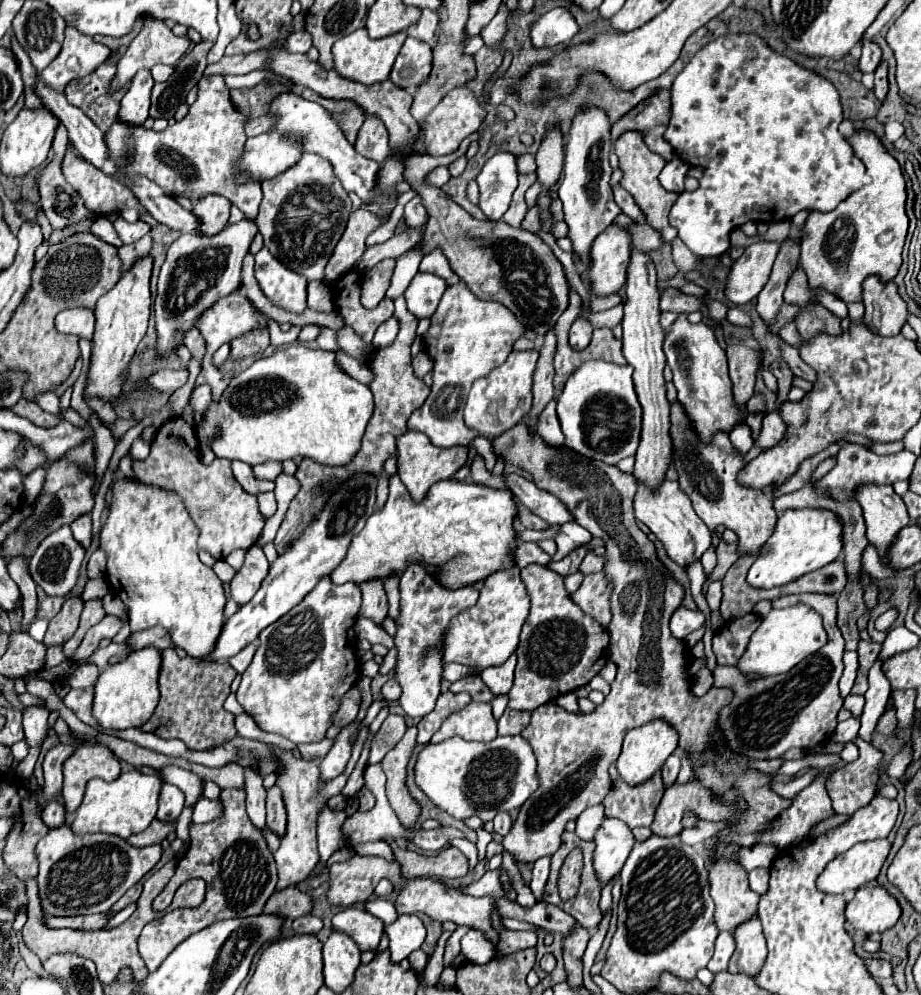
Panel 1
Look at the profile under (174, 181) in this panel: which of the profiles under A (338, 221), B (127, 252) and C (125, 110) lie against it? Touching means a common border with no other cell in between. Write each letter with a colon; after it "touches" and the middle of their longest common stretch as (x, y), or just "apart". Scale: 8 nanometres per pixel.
A: touches (260, 201)
B: apart
C: touches (128, 124)

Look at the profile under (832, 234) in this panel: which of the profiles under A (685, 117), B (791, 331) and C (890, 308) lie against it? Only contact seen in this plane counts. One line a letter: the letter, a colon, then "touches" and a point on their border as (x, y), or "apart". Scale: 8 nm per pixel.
A: touches (858, 189)
B: apart
C: touches (878, 280)

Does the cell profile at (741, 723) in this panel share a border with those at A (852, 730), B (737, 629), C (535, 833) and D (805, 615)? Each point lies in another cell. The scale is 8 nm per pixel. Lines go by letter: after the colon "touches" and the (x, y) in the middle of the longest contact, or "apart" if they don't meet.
A: touches (834, 730)
B: touches (728, 665)
C: touches (721, 708)
D: touches (813, 652)

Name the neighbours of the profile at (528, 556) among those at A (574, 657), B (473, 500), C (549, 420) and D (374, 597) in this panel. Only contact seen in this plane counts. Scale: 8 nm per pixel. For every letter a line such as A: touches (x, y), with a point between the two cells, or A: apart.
A: touches (534, 563)
B: touches (510, 555)
C: apart
D: apart

